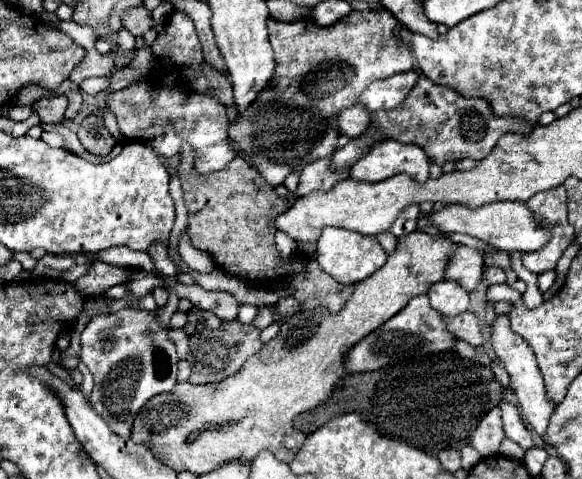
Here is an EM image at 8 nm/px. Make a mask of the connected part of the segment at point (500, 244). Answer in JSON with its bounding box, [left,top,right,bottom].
[426,202,550,252]

